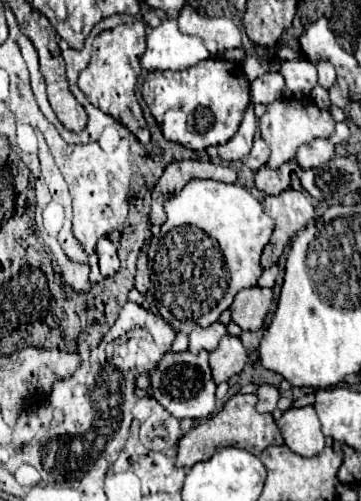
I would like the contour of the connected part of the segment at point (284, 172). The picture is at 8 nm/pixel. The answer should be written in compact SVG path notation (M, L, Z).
M289 161L279 169L271 169L271 167L263 165L255 173L255 187L267 195L279 195L291 187L291 179L299 171L301 171L301 167L295 161Z

